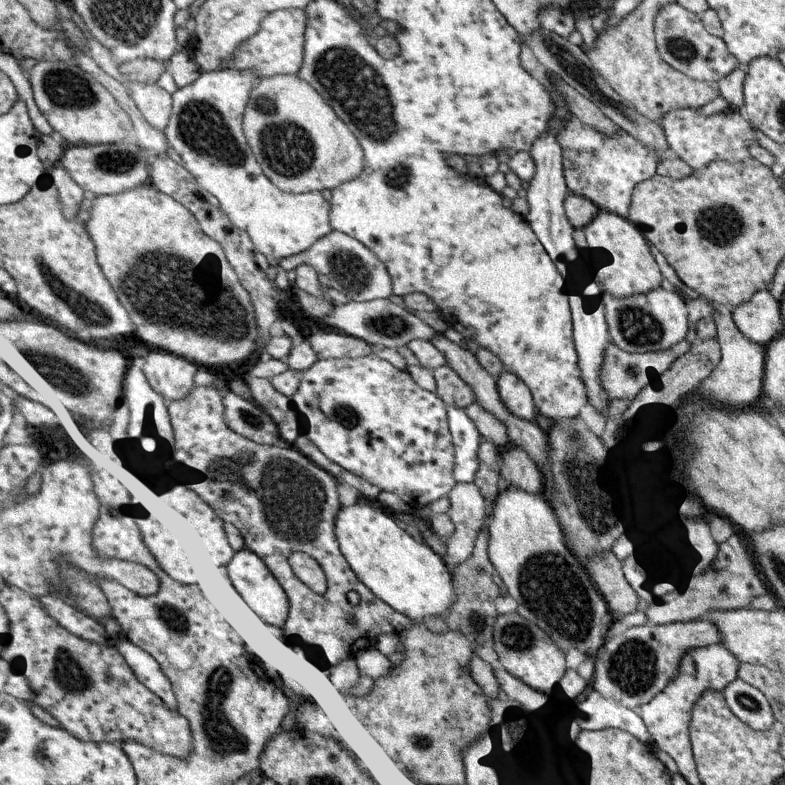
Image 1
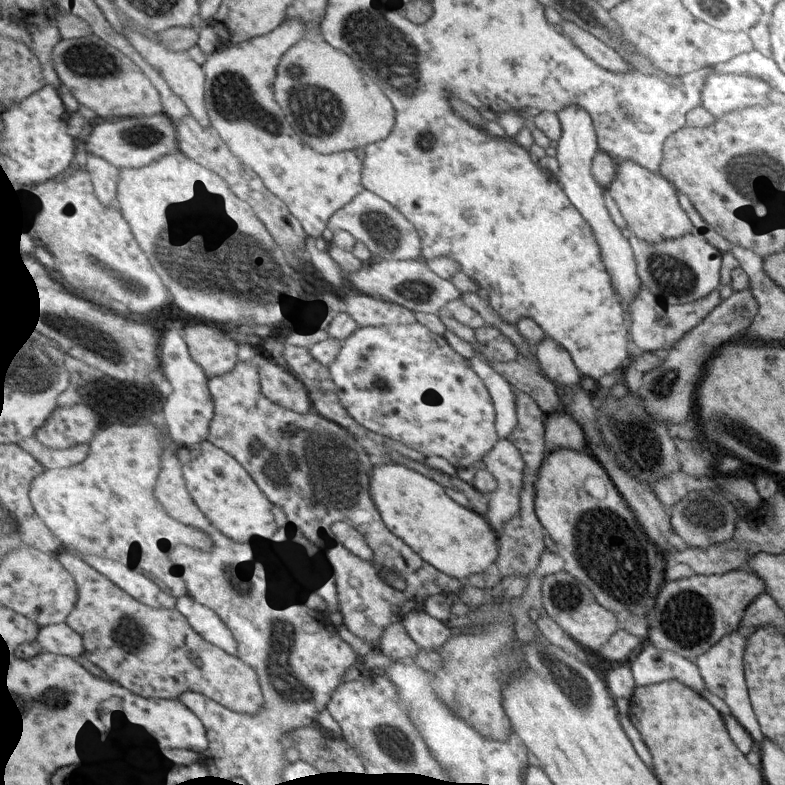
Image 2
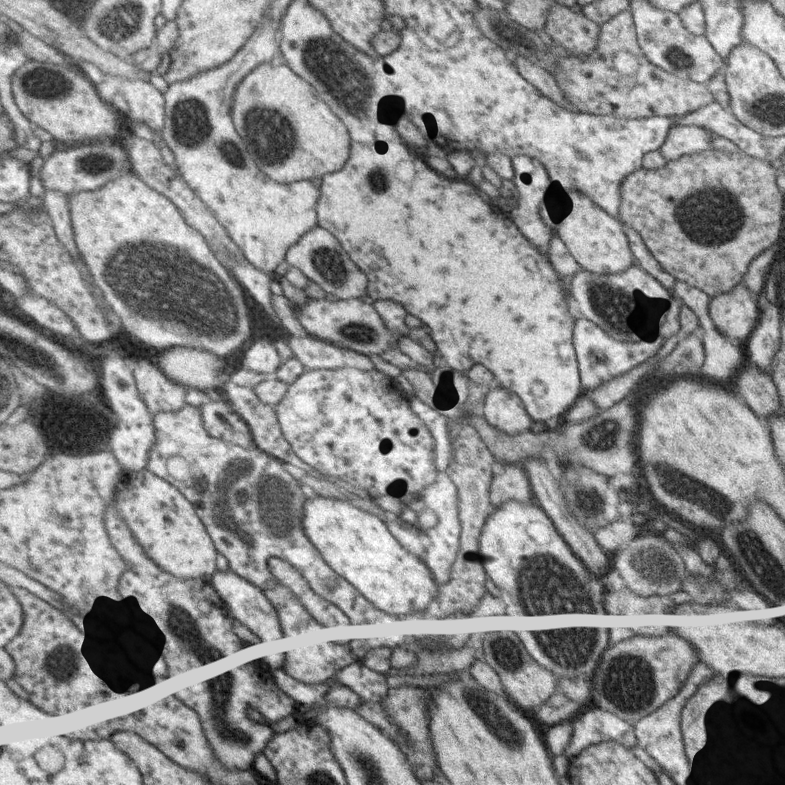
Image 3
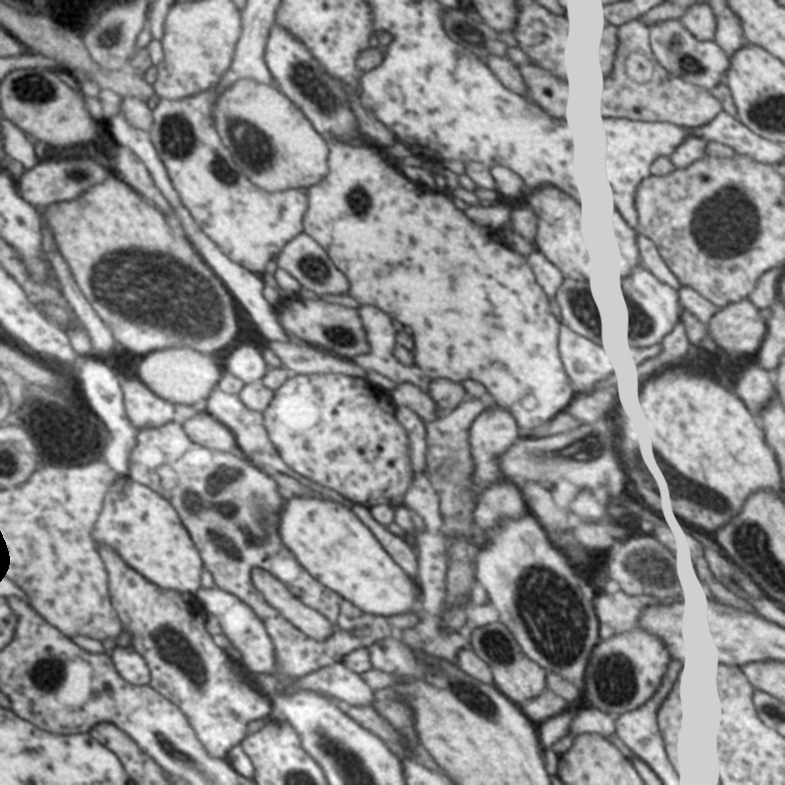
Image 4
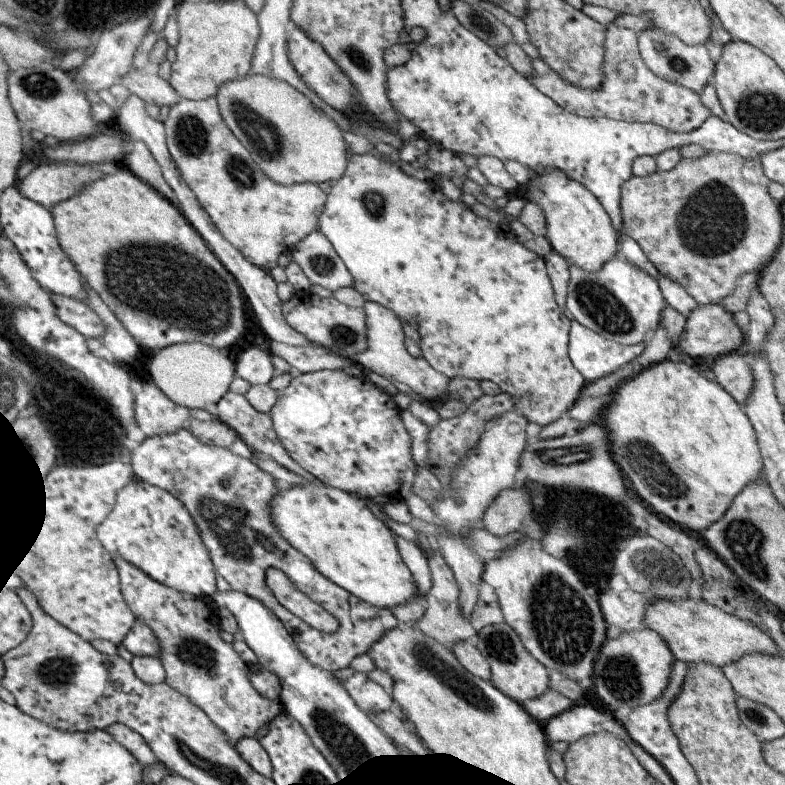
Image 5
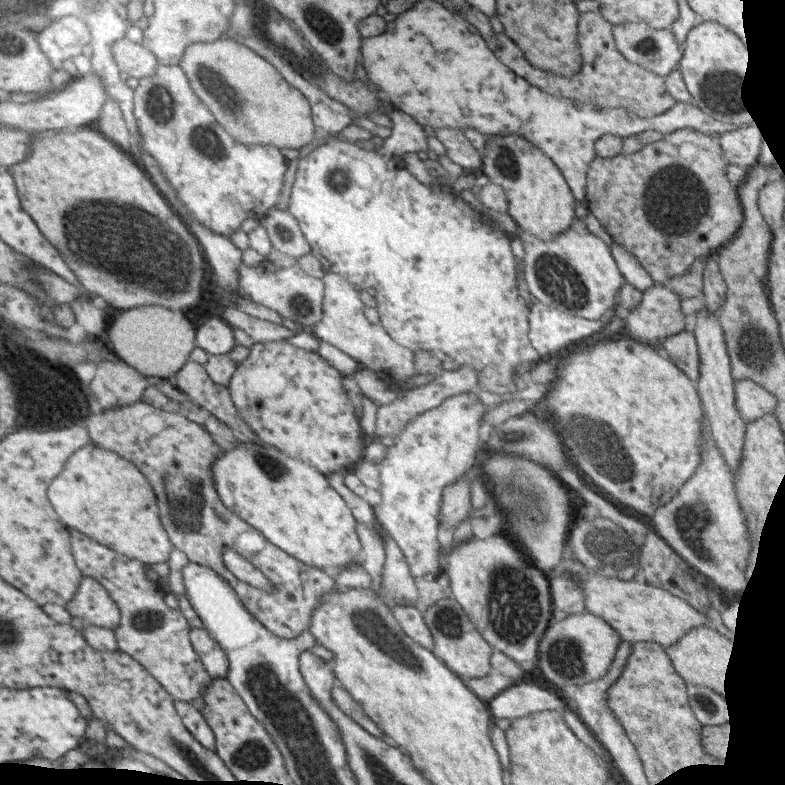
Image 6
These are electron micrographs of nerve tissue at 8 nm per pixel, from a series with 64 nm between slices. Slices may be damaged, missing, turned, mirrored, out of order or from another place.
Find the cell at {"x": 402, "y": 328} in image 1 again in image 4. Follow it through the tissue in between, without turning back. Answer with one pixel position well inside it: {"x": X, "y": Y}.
{"x": 341, "y": 329}

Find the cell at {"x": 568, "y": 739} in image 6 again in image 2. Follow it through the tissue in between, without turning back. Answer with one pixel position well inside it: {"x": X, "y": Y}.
{"x": 710, "y": 778}

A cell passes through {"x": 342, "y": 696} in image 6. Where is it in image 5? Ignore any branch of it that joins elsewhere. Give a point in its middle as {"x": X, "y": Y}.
{"x": 392, "y": 722}

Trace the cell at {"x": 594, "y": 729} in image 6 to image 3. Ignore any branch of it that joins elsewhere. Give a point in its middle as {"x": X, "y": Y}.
{"x": 661, "y": 735}

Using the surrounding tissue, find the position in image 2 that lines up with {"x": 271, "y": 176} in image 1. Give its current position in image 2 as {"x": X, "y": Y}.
{"x": 306, "y": 141}

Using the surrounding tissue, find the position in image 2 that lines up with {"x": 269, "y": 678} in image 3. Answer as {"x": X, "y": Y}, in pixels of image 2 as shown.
{"x": 327, "y": 631}

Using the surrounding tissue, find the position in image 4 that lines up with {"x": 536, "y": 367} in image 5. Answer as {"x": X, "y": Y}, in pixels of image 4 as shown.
{"x": 524, "y": 369}

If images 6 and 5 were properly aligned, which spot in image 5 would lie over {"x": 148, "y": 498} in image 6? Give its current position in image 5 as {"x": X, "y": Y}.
{"x": 194, "y": 533}

